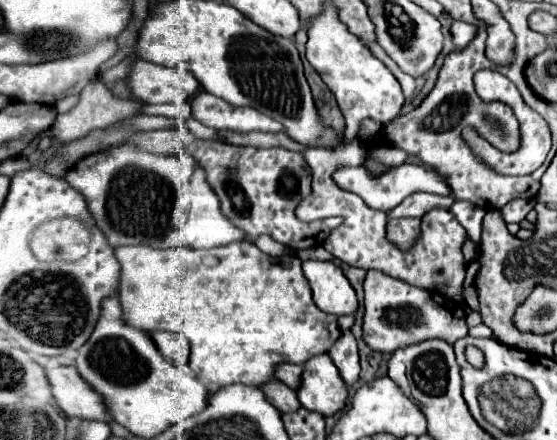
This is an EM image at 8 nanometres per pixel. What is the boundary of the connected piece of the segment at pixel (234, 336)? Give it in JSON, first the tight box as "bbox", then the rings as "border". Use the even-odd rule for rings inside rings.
{"bbox":[114,242,340,388],"border":[[[234,242],[210,250],[122,246],[114,252],[122,266],[120,306],[124,310],[124,320],[146,332],[170,330],[184,334],[192,344],[192,372],[212,388],[236,382],[262,386],[274,378],[278,364],[304,364],[312,356],[328,352],[340,338],[336,318],[322,312],[312,302],[312,290],[302,274],[302,262],[298,256],[282,256],[276,260],[246,242]]]}

